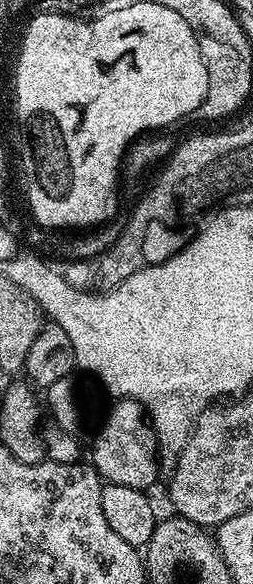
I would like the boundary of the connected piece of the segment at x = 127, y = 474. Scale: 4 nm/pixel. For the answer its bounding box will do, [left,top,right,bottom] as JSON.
[91,399,158,490]

